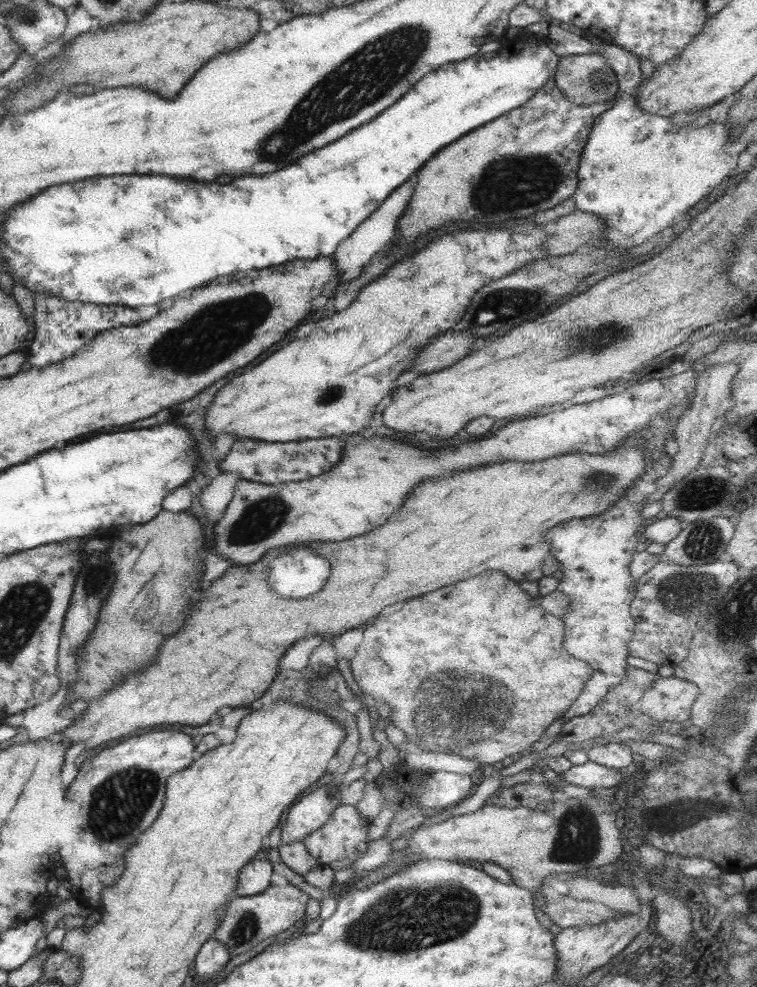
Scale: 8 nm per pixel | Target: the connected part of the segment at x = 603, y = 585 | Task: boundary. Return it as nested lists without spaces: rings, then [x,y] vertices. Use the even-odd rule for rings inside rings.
[[[631,487],[625,492],[628,508],[623,508],[623,504],[615,504],[599,516],[569,519],[565,524],[553,526],[545,536],[544,542],[549,545],[549,553],[561,564],[556,589],[563,592],[571,604],[571,609],[560,619],[565,626],[561,646],[593,670],[581,694],[562,714],[564,723],[575,716],[591,712],[601,697],[625,677],[626,660],[630,655],[627,641],[634,625],[629,604],[636,591],[636,584],[629,575],[629,562],[645,525],[640,511],[647,500],[647,496],[636,494],[635,491],[635,487]]]

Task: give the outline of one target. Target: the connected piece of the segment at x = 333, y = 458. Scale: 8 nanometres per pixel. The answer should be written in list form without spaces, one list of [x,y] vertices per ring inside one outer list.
[[[325,437],[293,442],[261,442],[249,438],[237,439],[229,452],[219,458],[219,471],[228,473],[239,480],[249,480],[261,484],[281,484],[307,480],[309,476],[319,476],[330,471],[341,458],[344,439]]]

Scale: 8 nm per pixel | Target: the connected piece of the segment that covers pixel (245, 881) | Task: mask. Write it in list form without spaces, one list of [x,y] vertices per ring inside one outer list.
[[[249,860],[238,872],[238,880],[232,896],[253,896],[264,892],[270,886],[273,873],[269,860]]]

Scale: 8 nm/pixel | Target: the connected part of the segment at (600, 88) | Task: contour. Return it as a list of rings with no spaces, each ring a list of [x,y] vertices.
[[[597,52],[559,57],[553,81],[565,98],[569,99],[571,103],[581,106],[610,101],[618,92],[618,82],[613,70],[605,62],[605,58],[599,56]]]

